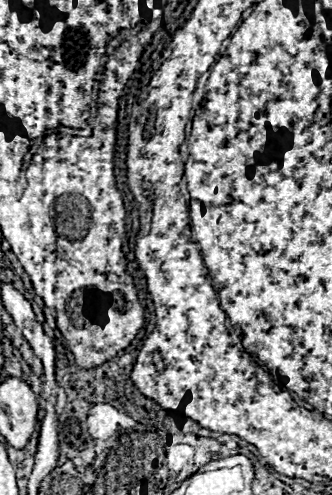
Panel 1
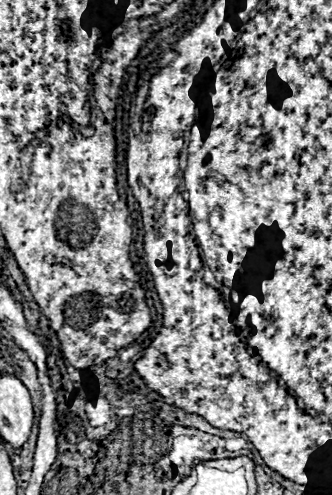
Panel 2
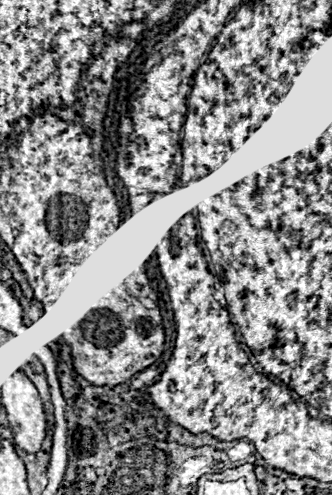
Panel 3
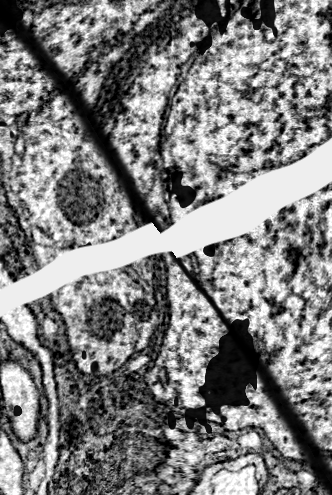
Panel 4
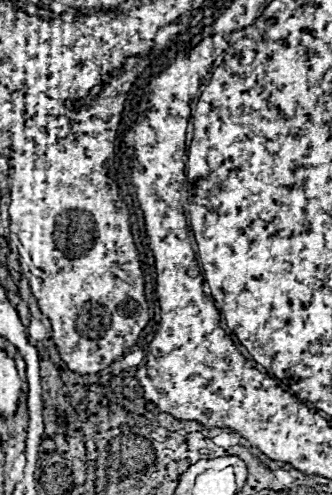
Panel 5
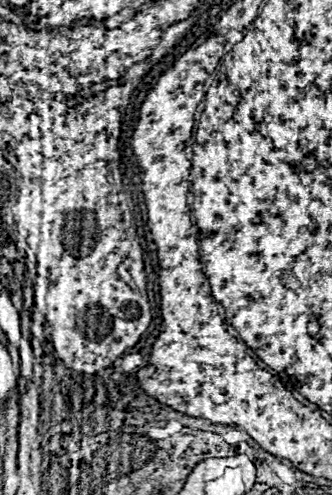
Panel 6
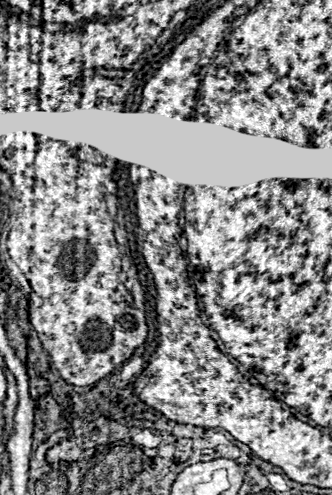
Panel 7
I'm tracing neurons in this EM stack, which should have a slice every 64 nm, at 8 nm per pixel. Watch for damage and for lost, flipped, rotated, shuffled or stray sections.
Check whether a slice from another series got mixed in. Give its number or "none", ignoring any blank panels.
none

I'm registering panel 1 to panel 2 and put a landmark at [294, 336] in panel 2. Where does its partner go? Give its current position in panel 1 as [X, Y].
[286, 340]

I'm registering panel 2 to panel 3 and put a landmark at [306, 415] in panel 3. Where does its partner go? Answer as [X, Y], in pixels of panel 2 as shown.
[304, 419]

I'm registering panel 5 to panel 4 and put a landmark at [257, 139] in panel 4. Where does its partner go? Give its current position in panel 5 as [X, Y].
[276, 153]

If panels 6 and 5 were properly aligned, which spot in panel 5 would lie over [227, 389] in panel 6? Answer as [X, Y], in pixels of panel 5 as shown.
[218, 390]

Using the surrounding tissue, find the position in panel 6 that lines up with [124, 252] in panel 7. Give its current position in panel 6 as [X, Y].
[130, 229]

